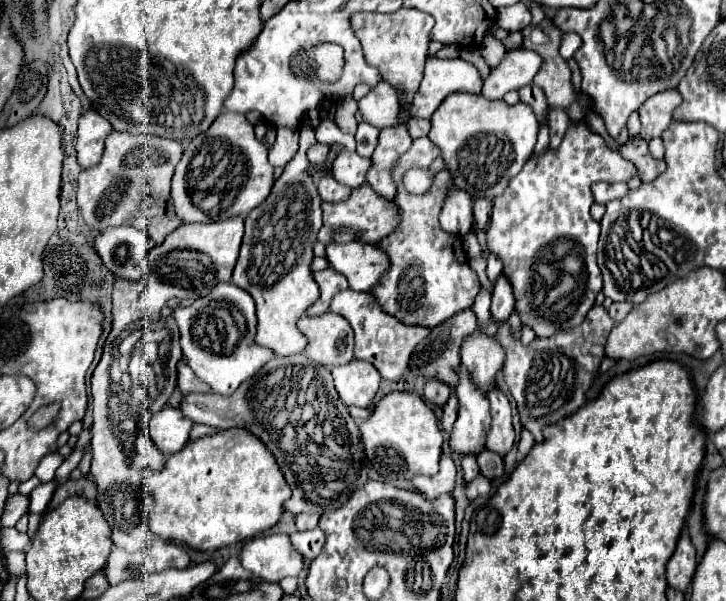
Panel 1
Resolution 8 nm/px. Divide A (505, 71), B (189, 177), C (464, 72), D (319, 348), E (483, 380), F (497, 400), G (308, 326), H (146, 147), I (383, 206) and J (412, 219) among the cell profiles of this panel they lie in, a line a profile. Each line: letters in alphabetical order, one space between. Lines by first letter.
A
B
C
D G
E
F
H
I
J

